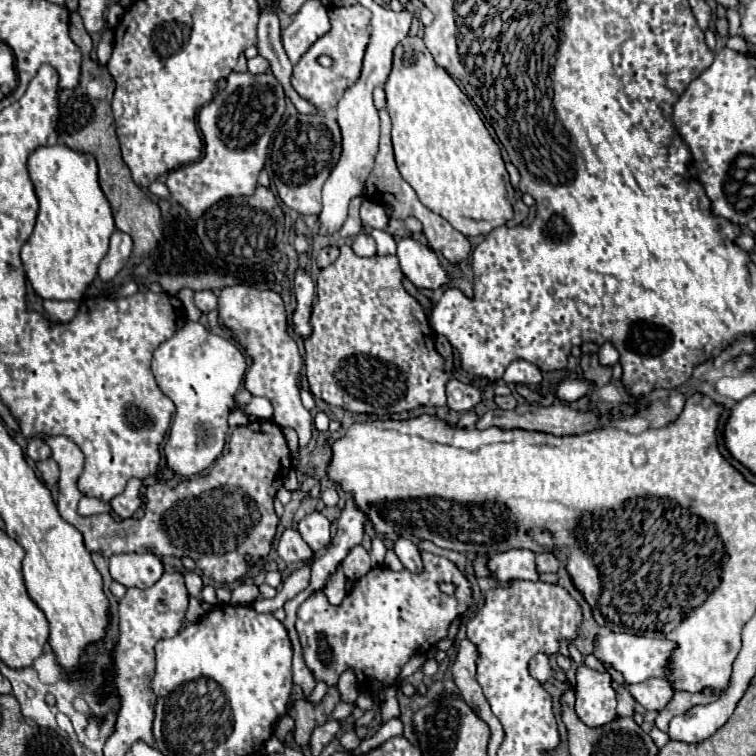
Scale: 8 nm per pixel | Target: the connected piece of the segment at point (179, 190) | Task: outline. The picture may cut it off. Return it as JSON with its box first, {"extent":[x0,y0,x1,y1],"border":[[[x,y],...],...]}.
{"extent":[165,73,285,219],"border":[[[231,73],[227,87],[199,111],[199,129],[203,133],[205,153],[199,161],[183,165],[169,173],[165,185],[171,197],[181,203],[195,219],[223,197],[253,195],[257,175],[267,159],[273,131],[285,113],[285,93],[273,73]]]}

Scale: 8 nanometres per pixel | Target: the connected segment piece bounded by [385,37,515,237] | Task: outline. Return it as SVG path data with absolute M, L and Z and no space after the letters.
M405 37L393 55L393 71L385 83L387 111L393 121L393 149L401 177L413 187L425 207L447 219L467 237L489 235L495 227L505 225L513 217L511 197L515 189L509 183L501 151L485 129L473 101L457 87L451 75L441 69L421 37Z

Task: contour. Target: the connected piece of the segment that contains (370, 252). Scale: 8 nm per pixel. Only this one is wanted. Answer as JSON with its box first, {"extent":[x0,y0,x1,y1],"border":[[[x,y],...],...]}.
{"extent":[353,233,377,257],"border":[[[359,233],[355,239],[353,239],[353,251],[361,257],[373,257],[377,253],[377,245],[375,245],[375,239],[369,235],[369,233]]]}

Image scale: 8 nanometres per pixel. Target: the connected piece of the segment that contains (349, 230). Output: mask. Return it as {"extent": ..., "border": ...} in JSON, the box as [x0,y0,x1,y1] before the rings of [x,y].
{"extent":[339,197,363,237],"border":[[[353,197],[353,201],[349,203],[349,215],[345,225],[341,225],[339,229],[339,237],[353,237],[361,231],[361,219],[359,219],[359,207],[361,207],[363,197]]]}

